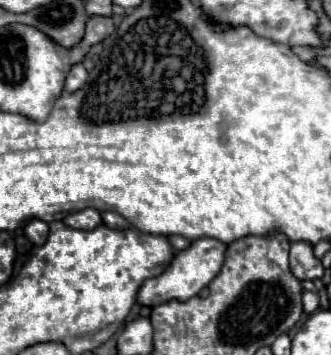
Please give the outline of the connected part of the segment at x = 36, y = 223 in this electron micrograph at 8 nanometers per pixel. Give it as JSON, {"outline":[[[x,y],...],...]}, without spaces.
{"outline":[[[33,219],[33,221],[29,221],[29,225],[25,227],[25,235],[27,235],[27,239],[29,239],[31,243],[43,245],[43,243],[47,241],[49,227],[47,227],[47,223],[41,221],[41,219]]]}

